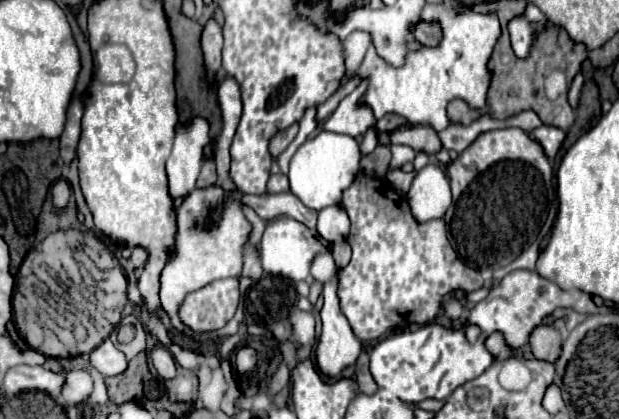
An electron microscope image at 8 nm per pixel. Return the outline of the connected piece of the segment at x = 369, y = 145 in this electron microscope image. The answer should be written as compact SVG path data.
M371 130L371 132L367 132L367 136L365 136L363 142L361 142L361 154L363 154L363 156L371 154L371 152L375 150L375 146L377 146L377 132Z

